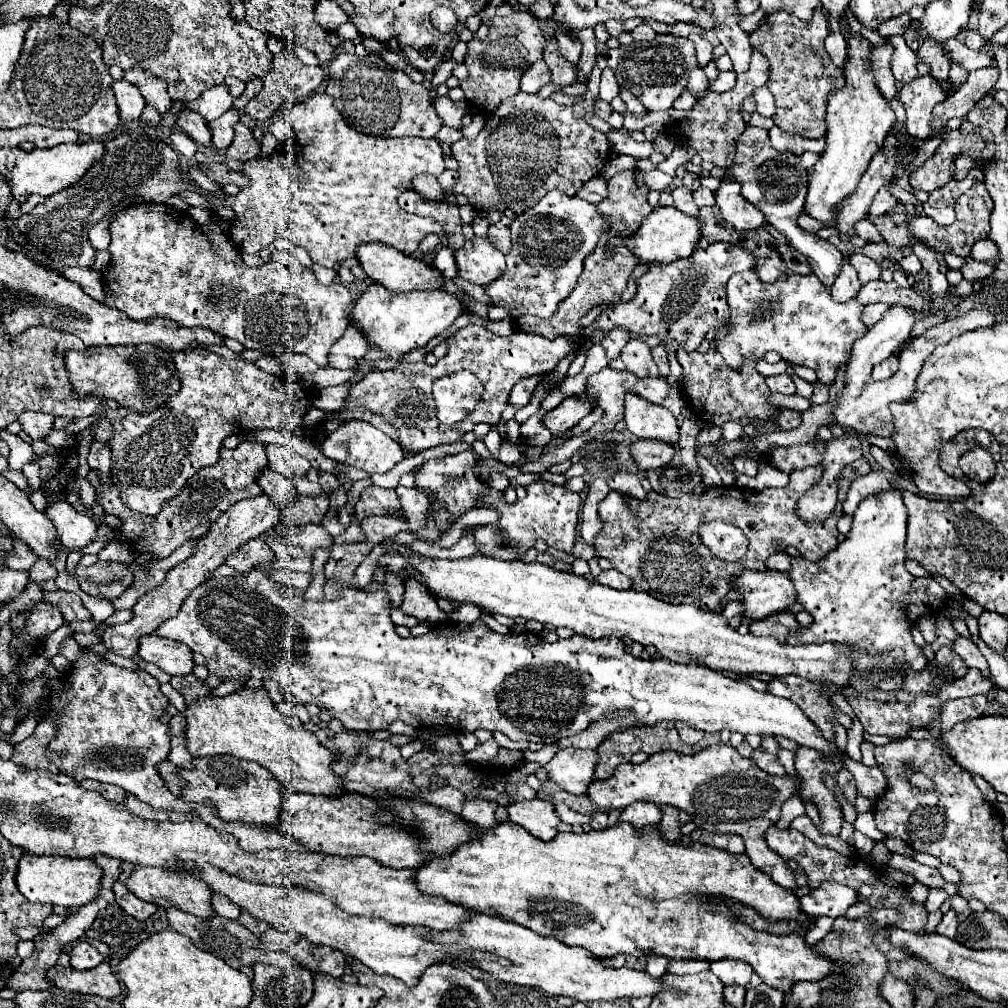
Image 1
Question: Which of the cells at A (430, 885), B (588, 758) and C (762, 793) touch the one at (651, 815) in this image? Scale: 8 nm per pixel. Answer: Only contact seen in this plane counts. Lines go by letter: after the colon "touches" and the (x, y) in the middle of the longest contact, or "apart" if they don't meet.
A: touches (637, 827)
B: apart
C: touches (642, 800)

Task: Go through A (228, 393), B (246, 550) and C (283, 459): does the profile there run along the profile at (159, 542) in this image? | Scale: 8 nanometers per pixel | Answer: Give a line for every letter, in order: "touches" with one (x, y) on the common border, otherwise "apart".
A: touches (165, 499)
B: apart
C: touches (266, 455)

